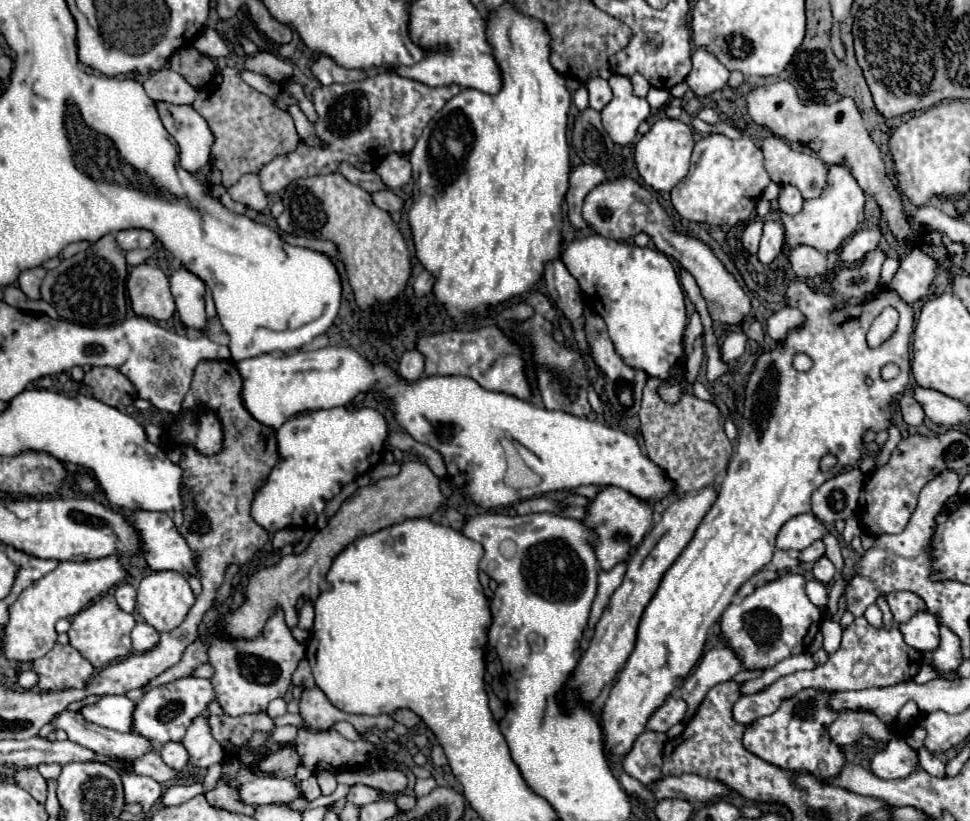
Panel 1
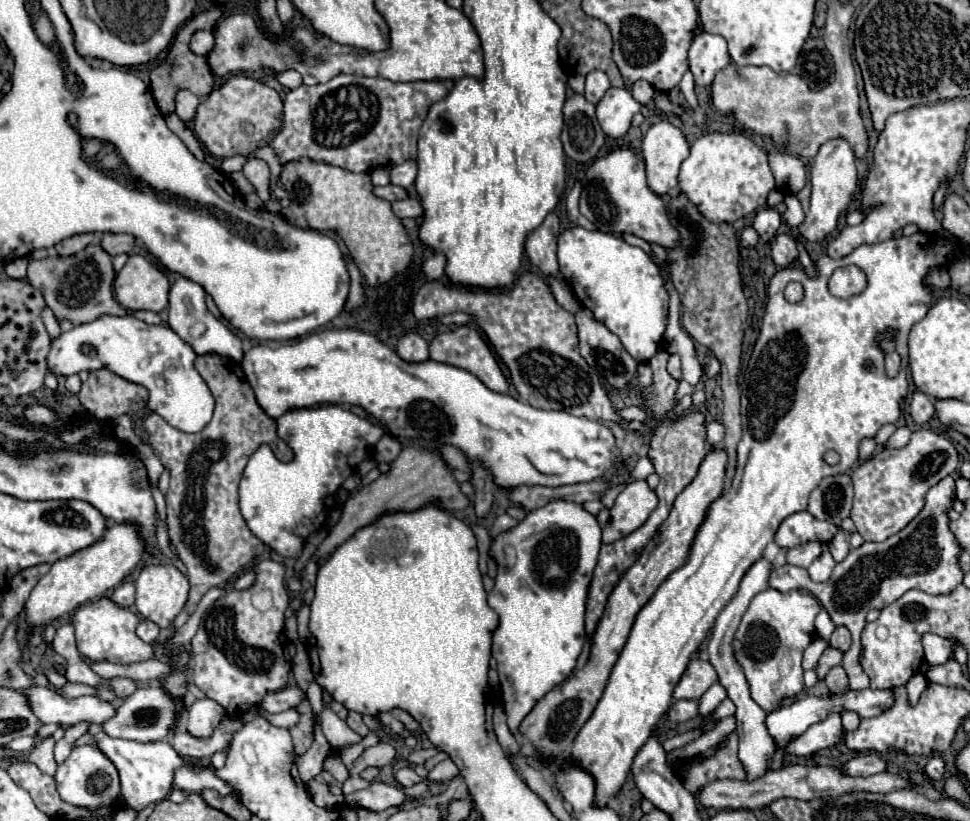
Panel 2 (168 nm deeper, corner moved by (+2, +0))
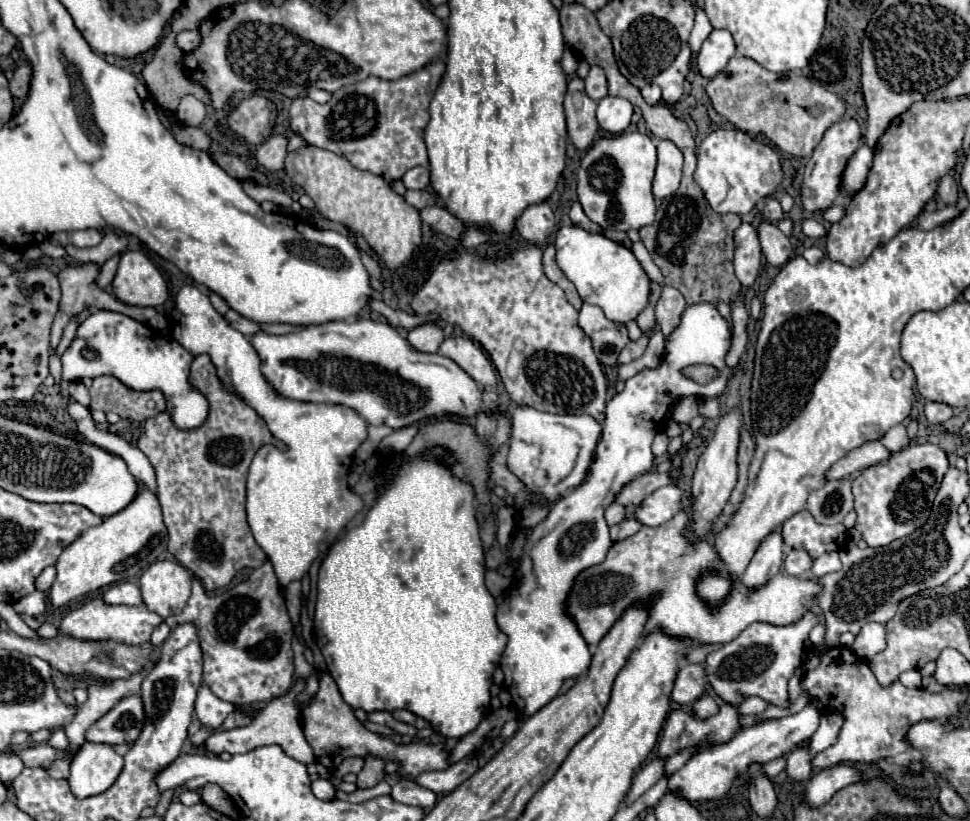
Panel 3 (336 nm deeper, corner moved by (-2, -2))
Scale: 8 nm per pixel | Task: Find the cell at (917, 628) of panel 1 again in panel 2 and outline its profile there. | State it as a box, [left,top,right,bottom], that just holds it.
[921,632,953,664]

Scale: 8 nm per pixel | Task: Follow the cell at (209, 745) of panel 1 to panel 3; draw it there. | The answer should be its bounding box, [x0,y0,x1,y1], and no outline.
[195,686,233,726]

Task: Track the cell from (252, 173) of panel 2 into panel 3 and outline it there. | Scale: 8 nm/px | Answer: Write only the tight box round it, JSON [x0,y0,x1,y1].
[255,134,287,172]

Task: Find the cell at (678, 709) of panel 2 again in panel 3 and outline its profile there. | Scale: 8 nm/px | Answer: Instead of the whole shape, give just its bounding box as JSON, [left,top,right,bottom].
[693,696,719,718]

